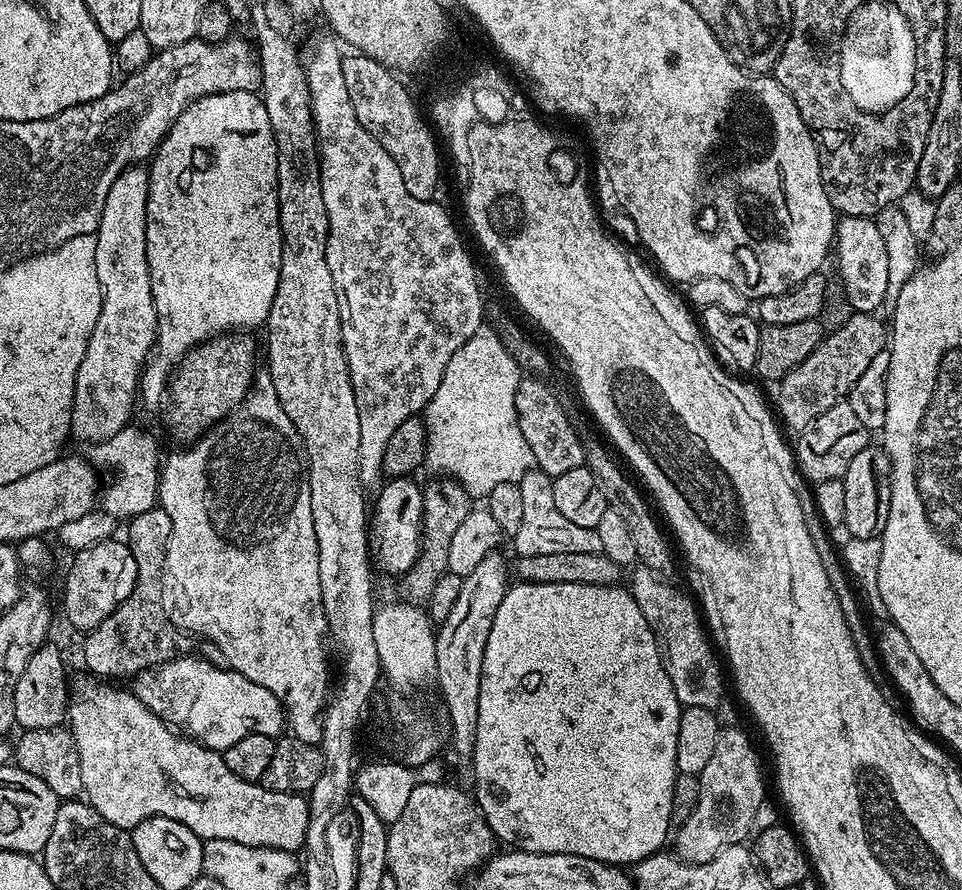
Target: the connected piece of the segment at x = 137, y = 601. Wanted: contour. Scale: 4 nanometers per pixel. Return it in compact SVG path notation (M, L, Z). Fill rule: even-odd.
M157 506L131 517L127 524L126 543L136 563L134 590L130 590L130 598L118 605L110 618L106 618L83 637L84 664L89 668L85 669L96 678L131 678L142 670L155 668L157 664L173 659L178 652L178 632L166 611L163 596L163 592L166 592L166 588L163 588L163 584L166 584L164 549L168 547L170 538L170 518L166 510Z

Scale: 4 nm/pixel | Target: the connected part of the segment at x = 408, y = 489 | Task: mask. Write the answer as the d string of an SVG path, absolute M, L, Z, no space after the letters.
M392 478L379 489L376 496L376 509L370 512L368 542L370 556L395 578L403 577L411 570L420 557L420 538L422 536L422 510L424 509L424 490L412 478Z

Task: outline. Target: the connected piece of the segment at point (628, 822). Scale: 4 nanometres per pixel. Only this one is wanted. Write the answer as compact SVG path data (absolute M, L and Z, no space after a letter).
M516 582L507 589L502 598L502 604L494 617L493 629L490 630L489 641L486 642L485 657L482 658L481 688L478 694L478 726L477 740L472 754L471 768L475 773L474 800L480 809L481 816L492 828L497 841L506 843L513 849L522 852L541 852L542 854L578 854L582 858L594 858L598 862L607 864L619 864L621 866L635 866L648 856L653 856L665 847L664 839L669 839L670 829L673 827L672 818L672 787L678 775L676 766L676 747L678 746L679 718L682 706L674 694L674 686L670 686L670 678L664 669L664 663L660 657L660 651L656 645L654 634L642 618L642 614L636 611L636 603L631 591L624 586L613 586L610 584L530 584L527 582Z

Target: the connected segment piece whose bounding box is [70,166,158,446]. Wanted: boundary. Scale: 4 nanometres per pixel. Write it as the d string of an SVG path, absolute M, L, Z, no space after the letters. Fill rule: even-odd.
M133 166L127 168L118 178L114 178L114 186L110 186L110 194L106 194L106 206L102 206L102 222L95 230L96 249L94 250L94 266L98 270L98 282L104 297L98 314L98 322L90 334L90 342L86 346L86 354L78 366L78 374L74 382L74 398L72 399L71 435L85 440L91 446L106 438L114 438L123 428L129 427L132 411L138 408L140 395L140 375L148 357L156 346L158 330L158 314L154 306L154 298L150 290L150 270L146 262L146 202L148 201L148 168Z

